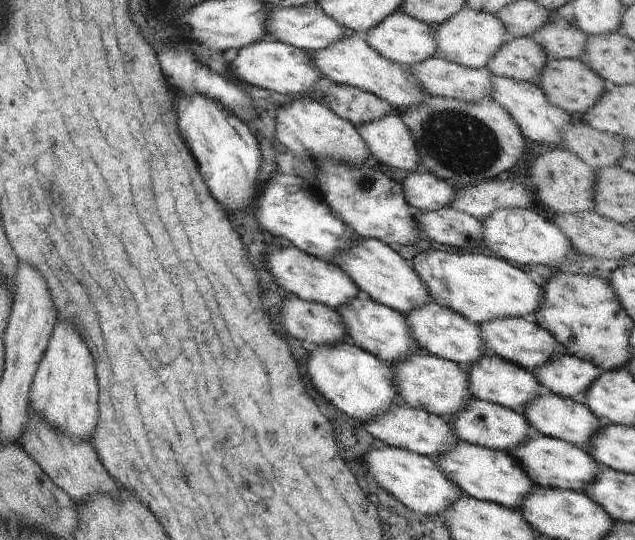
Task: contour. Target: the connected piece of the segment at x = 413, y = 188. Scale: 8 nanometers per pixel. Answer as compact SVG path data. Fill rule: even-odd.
M422 168L410 172L401 184L406 201L418 212L436 211L442 206L449 206L456 191L452 183L438 179Z

